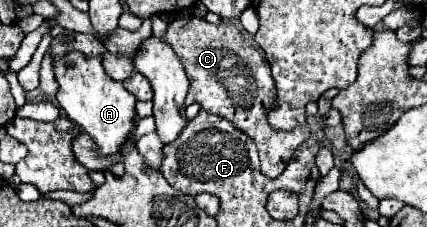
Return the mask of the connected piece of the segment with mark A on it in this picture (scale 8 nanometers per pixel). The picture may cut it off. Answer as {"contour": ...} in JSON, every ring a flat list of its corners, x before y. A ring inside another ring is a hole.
{"contour":[[69,52,55,64,55,78,59,82,57,104,63,108,65,116,87,132,97,144,97,152,103,158,121,154,121,146,137,128,135,102,137,98,123,88,121,82,109,78,103,68,101,56,85,56,81,52]]}

